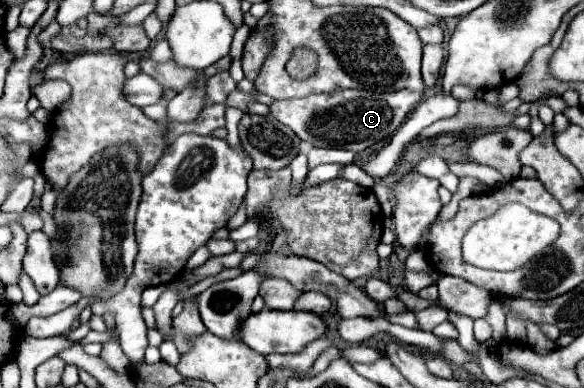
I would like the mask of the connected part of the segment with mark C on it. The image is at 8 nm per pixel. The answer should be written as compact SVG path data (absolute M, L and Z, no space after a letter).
M349 89L337 91L333 95L309 95L303 99L275 101L271 105L271 115L277 117L289 129L293 129L299 139L309 141L315 147L337 147L361 153L383 141L387 135L393 137L393 133L401 127L401 123L417 107L417 103L421 103L423 97L425 93L409 89L379 95Z

